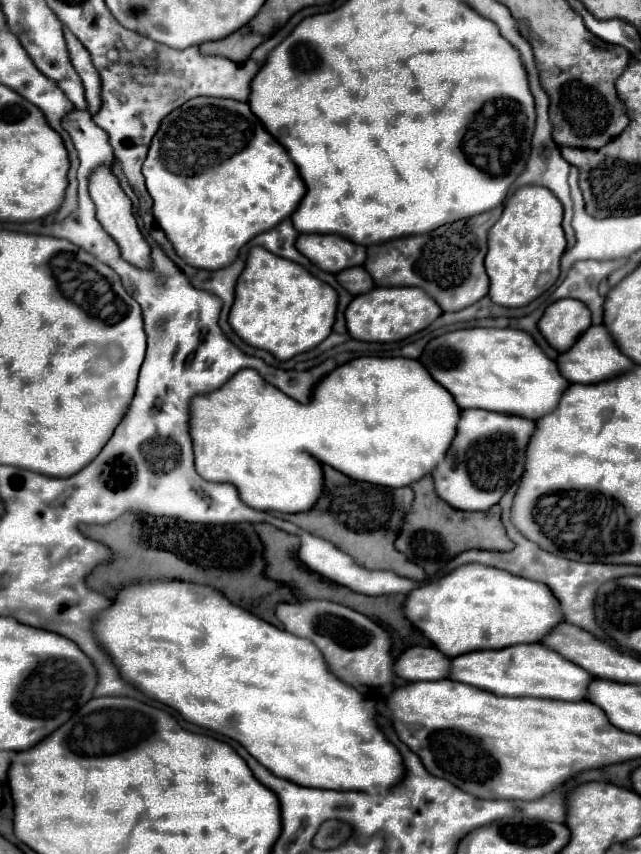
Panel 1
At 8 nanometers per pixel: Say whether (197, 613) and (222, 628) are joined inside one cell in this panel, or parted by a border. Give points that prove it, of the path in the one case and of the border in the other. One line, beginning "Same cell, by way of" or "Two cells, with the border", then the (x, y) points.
Same cell, by way of (211, 618)

